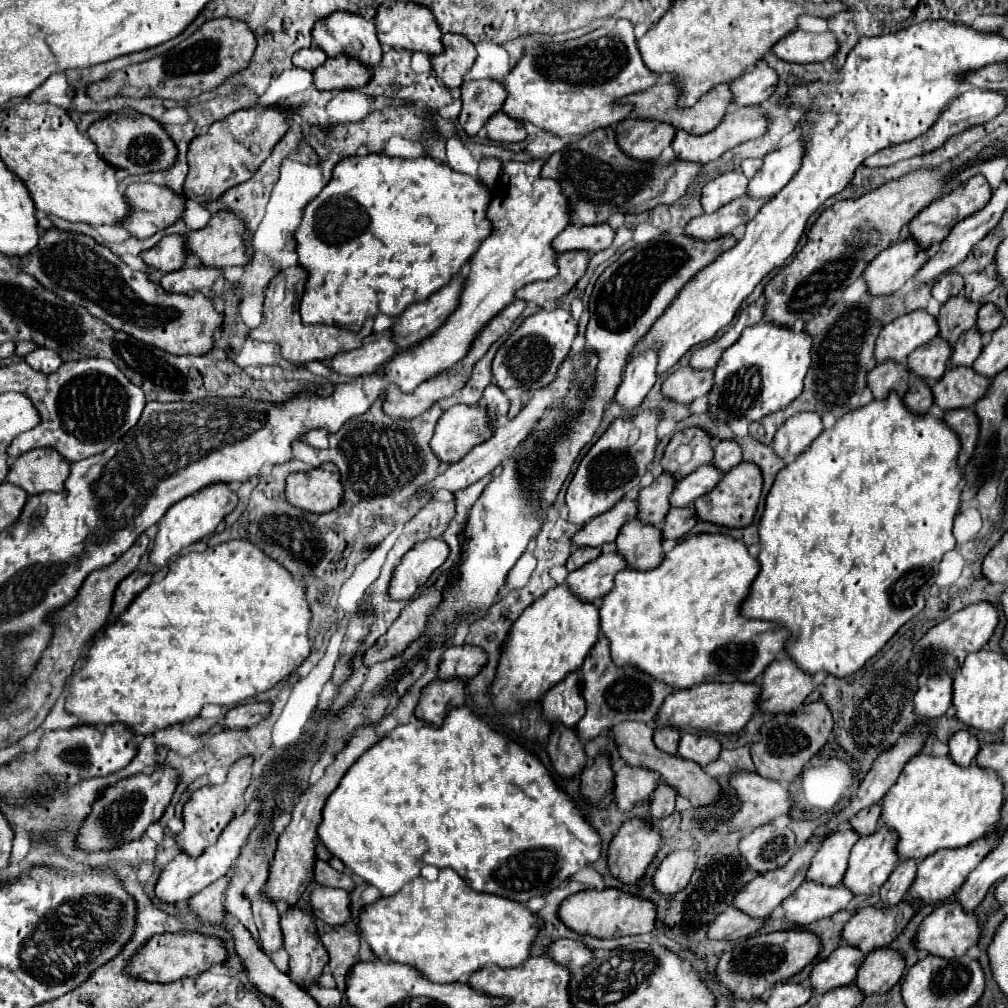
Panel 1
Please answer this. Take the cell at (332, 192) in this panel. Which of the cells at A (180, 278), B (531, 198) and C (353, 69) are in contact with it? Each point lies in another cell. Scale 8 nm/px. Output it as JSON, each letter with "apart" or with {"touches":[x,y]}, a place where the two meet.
{"A":"apart","B":{"touches":[491,227]},"C":"apart"}

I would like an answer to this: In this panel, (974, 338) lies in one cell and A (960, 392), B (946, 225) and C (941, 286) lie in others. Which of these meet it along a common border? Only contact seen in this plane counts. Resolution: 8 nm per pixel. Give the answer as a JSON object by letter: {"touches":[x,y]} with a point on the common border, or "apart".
{"A":{"touches":[960,365]},"B":"apart","C":"apart"}

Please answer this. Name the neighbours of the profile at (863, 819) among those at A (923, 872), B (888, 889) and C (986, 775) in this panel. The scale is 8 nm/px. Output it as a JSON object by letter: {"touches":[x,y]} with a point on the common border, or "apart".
{"A":"apart","B":"apart","C":{"touches":[881,811]}}

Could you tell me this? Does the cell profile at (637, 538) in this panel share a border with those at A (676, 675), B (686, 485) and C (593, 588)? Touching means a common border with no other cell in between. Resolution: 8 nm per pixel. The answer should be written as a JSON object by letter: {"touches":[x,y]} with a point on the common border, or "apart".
{"A":{"touches":[649,568]},"B":"apart","C":{"touches":[623,556]}}

